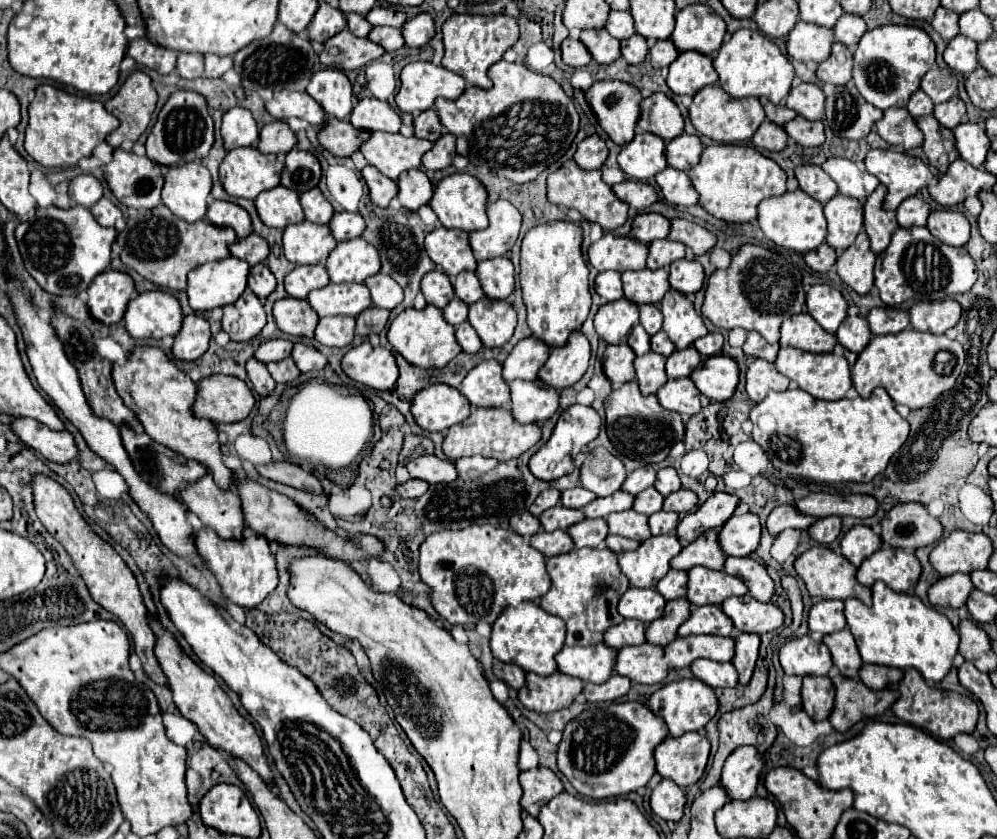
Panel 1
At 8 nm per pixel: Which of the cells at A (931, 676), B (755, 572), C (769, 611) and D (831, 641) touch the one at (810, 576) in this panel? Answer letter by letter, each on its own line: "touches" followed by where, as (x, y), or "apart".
A: touches (861, 600)
B: apart
C: apart
D: apart

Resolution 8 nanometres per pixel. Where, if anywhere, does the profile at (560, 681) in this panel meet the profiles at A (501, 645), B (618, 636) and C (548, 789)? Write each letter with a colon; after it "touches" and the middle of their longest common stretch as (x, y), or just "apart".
A: touches (541, 675)
B: apart
C: apart

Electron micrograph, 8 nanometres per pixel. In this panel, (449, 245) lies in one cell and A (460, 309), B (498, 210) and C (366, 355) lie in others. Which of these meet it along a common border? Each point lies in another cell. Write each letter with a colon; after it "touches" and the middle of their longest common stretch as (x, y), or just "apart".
A: apart
B: touches (471, 248)
C: apart

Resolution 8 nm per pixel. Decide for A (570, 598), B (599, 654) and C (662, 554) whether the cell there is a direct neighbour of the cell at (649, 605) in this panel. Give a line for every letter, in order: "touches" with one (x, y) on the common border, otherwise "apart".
A: touches (618, 601)
B: apart
C: touches (642, 587)

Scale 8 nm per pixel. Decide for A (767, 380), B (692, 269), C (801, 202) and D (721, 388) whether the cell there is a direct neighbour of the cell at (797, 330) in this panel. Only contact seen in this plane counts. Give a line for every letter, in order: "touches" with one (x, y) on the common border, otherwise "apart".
A: apart
B: apart
C: apart
D: apart

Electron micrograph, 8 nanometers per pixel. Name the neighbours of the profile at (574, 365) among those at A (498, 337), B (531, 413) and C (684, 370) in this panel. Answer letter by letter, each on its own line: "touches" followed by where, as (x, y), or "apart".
A: apart
B: touches (547, 384)
C: apart

